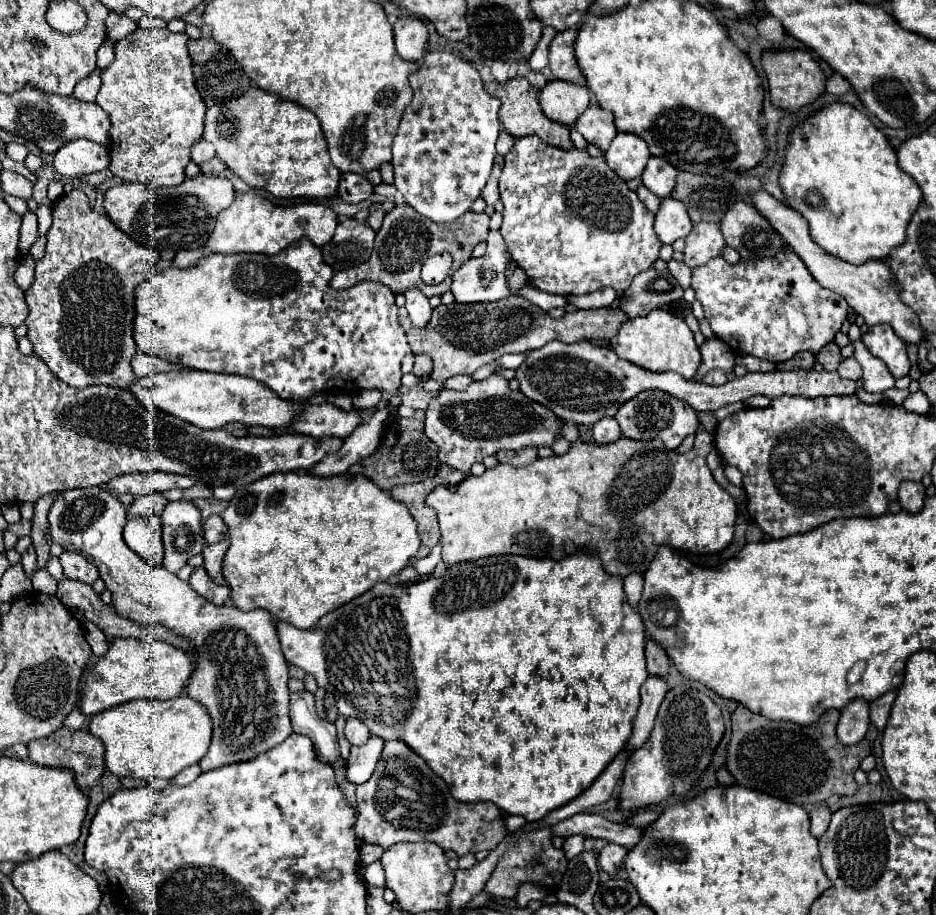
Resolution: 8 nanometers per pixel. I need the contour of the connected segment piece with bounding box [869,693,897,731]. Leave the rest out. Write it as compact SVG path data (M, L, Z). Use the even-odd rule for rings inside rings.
M887 693L887 695L881 695L879 699L871 701L871 723L883 731L885 725L887 725L887 719L889 719L889 713L891 713L891 707L893 707L893 701L895 701L895 695L897 693Z

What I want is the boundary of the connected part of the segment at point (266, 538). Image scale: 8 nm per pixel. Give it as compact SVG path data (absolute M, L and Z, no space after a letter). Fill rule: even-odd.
M275 473L275 475L267 475L265 479L259 479L243 489L239 489L235 493L235 497L229 501L229 507L223 511L223 519L229 527L229 539L231 545L225 553L223 559L223 577L225 581L231 585L231 599L233 603L241 609L241 611L249 611L249 609L267 609L275 619L291 623L299 629L307 629L313 627L323 615L331 613L333 609L349 603L351 599L363 595L365 591L369 591L375 583L379 581L387 581L391 575L399 573L401 569L405 569L411 559L415 559L421 539L417 535L417 523L411 517L409 509L395 501L387 491L383 493L379 487L375 487L375 483L371 483L371 479L363 477L363 475L339 475L339 477L313 477L309 473Z

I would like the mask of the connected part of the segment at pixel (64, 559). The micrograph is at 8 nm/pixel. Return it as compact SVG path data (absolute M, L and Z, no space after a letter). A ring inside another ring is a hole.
M63 551L61 553L61 565L63 565L63 573L69 577L69 579L77 579L77 581L83 581L83 583L93 583L97 577L99 577L99 571L93 563L89 563L83 555L79 553L73 553L73 551Z

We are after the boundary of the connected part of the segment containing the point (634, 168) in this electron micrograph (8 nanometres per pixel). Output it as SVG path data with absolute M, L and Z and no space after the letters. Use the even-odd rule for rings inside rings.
M617 133L611 147L605 153L609 167L625 181L633 177L641 177L647 159L651 157L647 143L639 139L639 135L631 133Z

